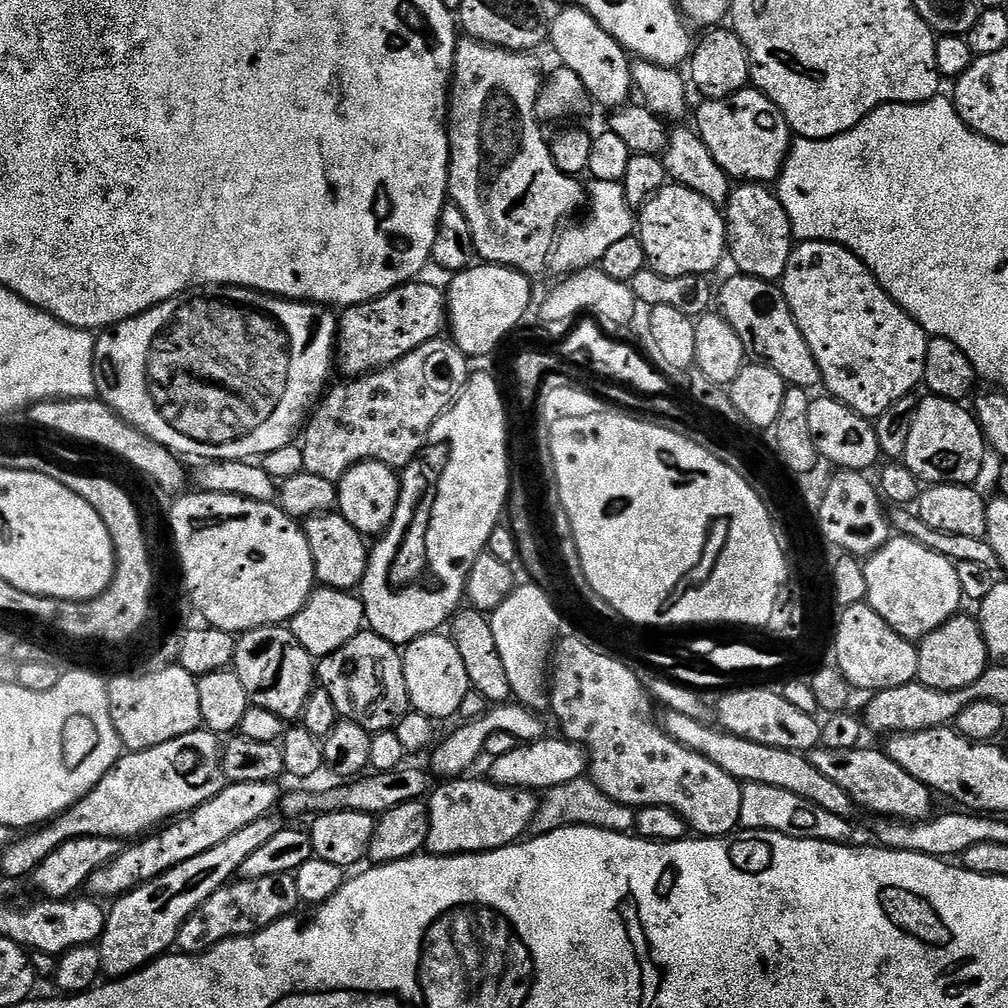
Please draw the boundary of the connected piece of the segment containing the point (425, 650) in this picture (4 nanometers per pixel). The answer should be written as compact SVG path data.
M432 632L429 636L420 636L406 645L402 655L409 705L424 716L429 716L434 722L450 719L463 706L464 699L467 698L468 692L470 696L472 688L470 678L466 674L466 662L462 662L462 654L458 654L458 646L454 646L451 635Z

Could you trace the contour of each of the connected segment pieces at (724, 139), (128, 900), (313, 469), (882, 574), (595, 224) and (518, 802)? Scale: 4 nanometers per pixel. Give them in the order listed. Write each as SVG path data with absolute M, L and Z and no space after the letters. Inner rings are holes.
M751 86L724 100L704 100L694 127L703 135L710 154L731 179L747 183L773 183L780 177L794 133L782 110L764 92Z
M283 815L264 816L232 834L218 846L211 847L205 853L171 868L158 879L119 897L113 903L112 910L110 908L107 911L104 932L98 941L103 975L108 978L128 976L165 955L175 945L186 918L210 895L225 887L239 873L242 862L250 854L283 832L285 827Z
M437 338L378 372L349 379L344 382L348 384L338 385L333 392L331 389L319 401L302 432L304 471L318 474L318 478L339 482L355 464L367 460L377 460L391 468L403 470L411 460L413 463L419 457L420 451L428 442L434 422L442 418L442 414L451 408L467 386L470 375L468 364L469 357L451 339Z
M903 534L893 535L882 550L867 557L864 564L866 586L868 587L867 604L879 614L902 638L919 642L926 639L934 630L938 630L947 620L961 611L960 604L965 603L962 586L958 586L958 574L953 561L947 560L942 554L922 546L917 540Z
M592 180L586 188L586 200L590 205L587 209L588 217L573 228L565 227L559 233L552 250L550 268L551 271L556 271L560 278L567 278L574 272L597 267L610 246L637 231L638 220L634 210L626 202L626 190L623 183Z
M452 778L427 801L430 830L427 851L434 856L465 856L515 844L532 827L538 796L527 788L501 788L487 779Z

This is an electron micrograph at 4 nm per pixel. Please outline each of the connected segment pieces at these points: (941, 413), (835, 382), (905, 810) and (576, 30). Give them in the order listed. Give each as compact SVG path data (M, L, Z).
M931 394L925 397L920 400L918 410L914 414L914 426L910 429L909 440L906 441L902 463L928 486L934 484L975 485L977 483L975 480L979 478L980 471L984 468L984 448L986 452L986 437L980 428L980 421L969 409L968 412L964 409L963 403Z
M806 240L797 243L790 254L790 262L786 262L782 287L786 302L798 322L798 330L802 330L802 338L806 338L806 342L810 346L810 354L814 354L814 362L818 362L820 378L827 395L832 396L835 400L841 400L843 404L850 406L850 410L854 410L859 416L875 421L877 416L886 414L886 410L890 410L890 406L894 406L894 402L898 402L898 398L911 396L917 391L916 387L918 389L921 387L924 378L924 367L926 366L926 350L930 339L928 333L925 332L922 326L918 326L918 322L914 318L910 318L910 314L906 314L906 310L902 310L902 306L898 306L898 302L894 302L894 298L890 298L886 294L886 290L882 290L882 286L876 281L872 271L851 250L821 240Z
M821 746L813 748L807 753L808 761L830 782L838 782L846 794L856 803L857 809L873 812L871 815L876 818L891 818L894 820L907 820L915 822L926 820L933 815L932 800L933 793L918 778L906 774L898 762L888 757L887 751L876 748L861 746L858 748L843 748L838 752L829 752Z
M571 6L565 7L565 12L560 12L550 24L550 45L554 51L560 55L559 63L574 73L578 74L591 99L601 104L607 110L615 110L621 106L629 103L630 97L628 95L634 92L632 67L630 63L629 53L625 52L623 46L613 38L610 34L606 34L606 30L602 30L602 26L598 26L598 22L589 14L585 8L574 8Z

